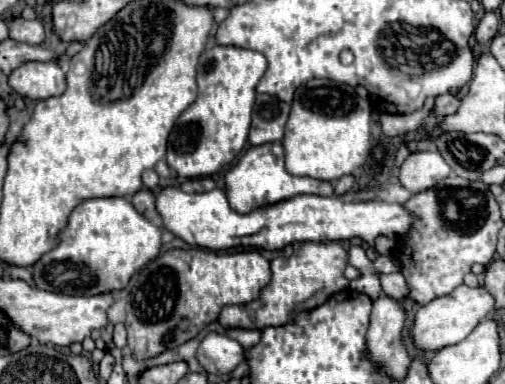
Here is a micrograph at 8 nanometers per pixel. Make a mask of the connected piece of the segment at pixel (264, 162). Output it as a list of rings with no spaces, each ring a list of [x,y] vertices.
[[[281,142],[251,146],[247,152],[237,160],[237,164],[225,174],[227,184],[227,196],[231,206],[237,212],[251,212],[253,208],[275,204],[287,198],[293,198],[297,194],[321,194],[321,196],[333,196],[333,186],[329,182],[317,182],[311,178],[299,178],[285,170],[285,154]]]

